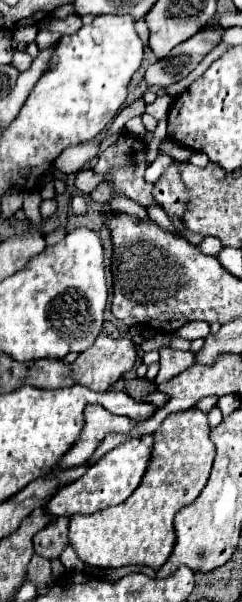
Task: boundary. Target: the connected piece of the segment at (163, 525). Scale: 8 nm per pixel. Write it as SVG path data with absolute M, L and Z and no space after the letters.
M187 410L187 412L175 412L169 414L157 432L153 432L153 452L149 466L143 474L143 482L139 488L121 504L105 508L95 514L75 514L69 520L69 542L75 548L77 556L97 568L121 568L129 564L137 566L151 566L159 570L175 546L175 528L173 518L179 512L179 508L191 504L199 492L205 488L207 478L211 474L211 466L215 460L215 446L209 440L209 424L207 414L199 410Z

